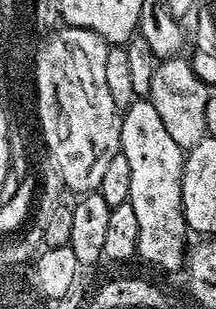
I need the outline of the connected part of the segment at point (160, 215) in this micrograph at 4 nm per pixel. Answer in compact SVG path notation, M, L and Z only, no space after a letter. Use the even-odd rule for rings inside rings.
M136 100L128 110L122 111L121 117L119 145L129 164L129 201L137 215L137 225L141 227L138 257L163 270L175 270L178 266L180 269L189 246L189 231L181 200L185 150L169 136L157 108L149 100Z

